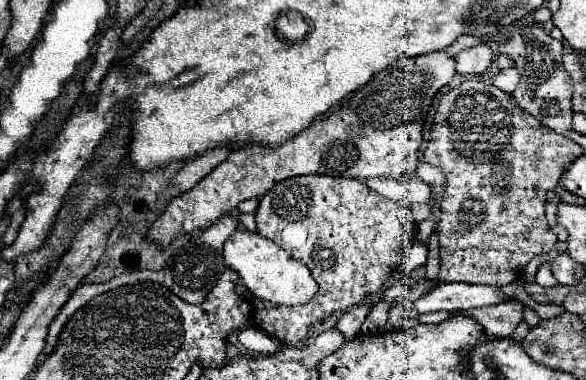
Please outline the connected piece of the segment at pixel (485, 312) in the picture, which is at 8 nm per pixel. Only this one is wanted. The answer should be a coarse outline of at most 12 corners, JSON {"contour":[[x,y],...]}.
{"contour":[[520,301],[464,311],[488,335],[510,337],[524,319]]}

